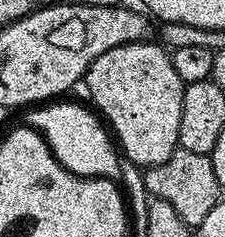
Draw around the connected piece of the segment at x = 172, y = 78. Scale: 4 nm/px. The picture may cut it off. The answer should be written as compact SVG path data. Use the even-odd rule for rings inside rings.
M150 40L129 42L120 48L112 48L112 52L104 52L104 56L92 63L84 79L84 86L90 89L91 100L98 105L97 113L108 123L121 153L141 168L164 164L164 160L179 149L180 108L184 100L184 84L180 76L176 76L176 68L172 68L170 54L161 45L153 46L152 43Z

